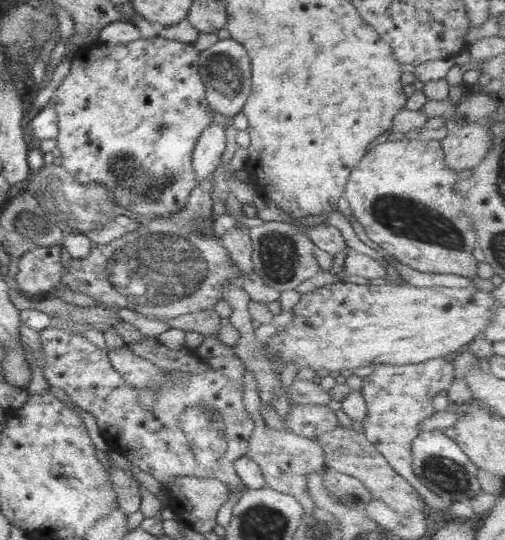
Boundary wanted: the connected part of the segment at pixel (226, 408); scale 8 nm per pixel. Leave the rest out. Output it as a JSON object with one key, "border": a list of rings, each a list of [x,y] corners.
{"border":[[[52,327],[38,333],[41,336],[41,350],[46,355],[47,363],[42,370],[47,383],[63,389],[75,406],[94,415],[109,451],[123,455],[135,467],[149,473],[163,486],[165,483],[171,483],[175,477],[192,476],[217,479],[230,493],[242,493],[247,489],[236,475],[233,463],[246,455],[248,441],[254,430],[254,421],[245,408],[242,400],[243,385],[238,381],[231,381],[221,371],[215,371],[214,367],[210,367],[201,374],[179,373],[187,375],[185,385],[175,385],[176,381],[168,379],[161,384],[161,391],[153,394],[151,388],[136,389],[122,378],[110,364],[107,349],[96,336],[75,335]]]}

